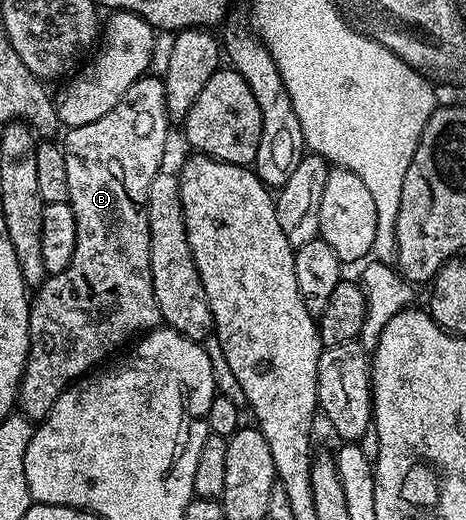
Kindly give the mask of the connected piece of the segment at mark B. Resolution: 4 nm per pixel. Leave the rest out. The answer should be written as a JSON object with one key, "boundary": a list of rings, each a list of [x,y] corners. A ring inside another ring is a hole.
{"boundary":[[[153,75],[140,76],[134,84],[127,86],[125,97],[115,106],[111,106],[111,110],[107,110],[107,114],[103,114],[103,118],[95,118],[95,122],[87,122],[87,126],[75,126],[64,133],[66,136],[63,151],[67,162],[67,194],[69,195],[67,203],[75,214],[75,254],[62,272],[46,275],[40,288],[36,289],[31,296],[29,306],[29,357],[21,375],[21,384],[17,387],[16,402],[20,415],[27,417],[31,422],[44,420],[45,415],[51,410],[51,406],[55,406],[55,398],[59,398],[59,394],[63,394],[63,390],[78,378],[94,371],[102,362],[108,361],[110,359],[108,356],[116,348],[122,347],[121,349],[124,349],[134,338],[140,337],[162,323],[159,302],[155,302],[155,286],[151,282],[151,250],[149,249],[151,238],[149,237],[149,215],[145,209],[145,203],[147,202],[147,190],[151,190],[151,182],[157,177],[157,173],[162,171],[164,165],[161,163],[165,160],[165,143],[169,140],[171,123],[165,105],[164,79],[160,75]]]}

